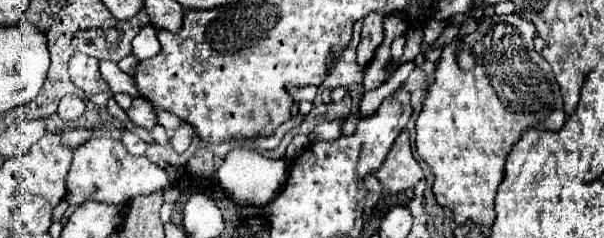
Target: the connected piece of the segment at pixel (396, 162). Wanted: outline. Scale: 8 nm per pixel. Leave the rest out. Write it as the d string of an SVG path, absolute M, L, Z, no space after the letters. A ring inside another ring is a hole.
M403 131L397 137L397 141L393 143L393 149L389 151L387 159L383 161L383 165L379 167L379 171L375 175L381 181L381 185L385 189L389 189L391 193L405 191L425 179L421 165L417 163L417 159L411 153L409 131Z

